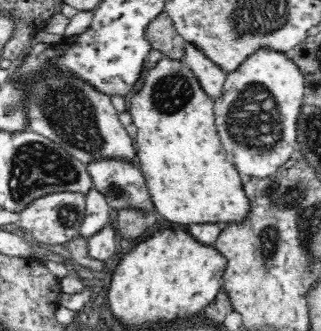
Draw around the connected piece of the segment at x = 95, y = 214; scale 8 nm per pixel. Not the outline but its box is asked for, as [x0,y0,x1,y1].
[79,187,114,239]

